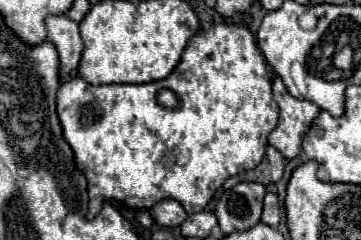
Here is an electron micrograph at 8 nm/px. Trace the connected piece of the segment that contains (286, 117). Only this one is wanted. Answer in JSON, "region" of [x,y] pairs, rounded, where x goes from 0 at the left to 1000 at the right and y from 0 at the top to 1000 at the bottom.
{"region":[[[773,321],[756,329],[756,413],[767,421],[778,471],[767,529],[745,554],[745,604],[778,629],[784,654],[812,663],[834,638],[834,571],[873,504],[884,446],[850,413],[801,396]]]}

